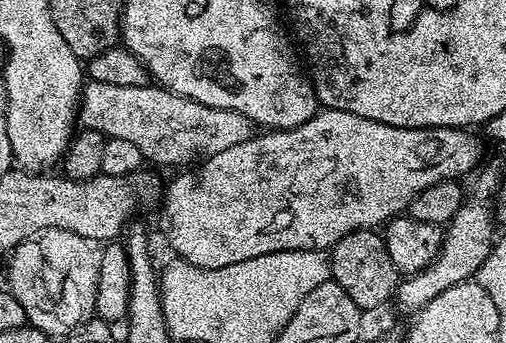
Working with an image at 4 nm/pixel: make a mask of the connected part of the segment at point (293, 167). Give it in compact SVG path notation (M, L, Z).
M318 109L316 116L290 130L271 130L258 133L252 138L243 140L243 144L234 144L231 148L205 159L204 162L185 168L173 183L166 185L159 203L161 210L161 230L174 250L176 257L182 262L189 262L201 270L227 268L227 264L239 264L239 260L251 260L255 256L263 256L280 250L324 250L328 251L343 236L356 230L372 230L384 227L391 218L408 211L411 200L419 196L427 188L440 182L451 182L464 179L464 174L472 175L482 165L481 142L476 133L465 128L395 128L387 124L379 124L375 120L367 120L363 116L355 116L351 112Z

